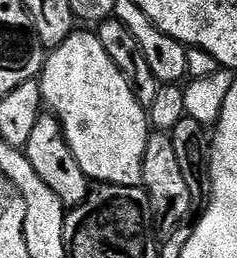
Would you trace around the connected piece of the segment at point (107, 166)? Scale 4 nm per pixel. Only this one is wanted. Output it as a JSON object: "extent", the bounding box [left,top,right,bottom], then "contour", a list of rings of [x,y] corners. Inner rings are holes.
{"extent":[39,29,151,187],"contour":[[[89,29],[74,30],[63,45],[52,48],[41,69],[39,82],[42,104],[61,122],[67,145],[88,179],[97,185],[114,183],[120,187],[141,187],[143,153],[151,134],[149,116],[146,108],[139,105],[127,77],[119,73],[119,65],[115,65],[107,49],[103,49],[96,33]]]}

